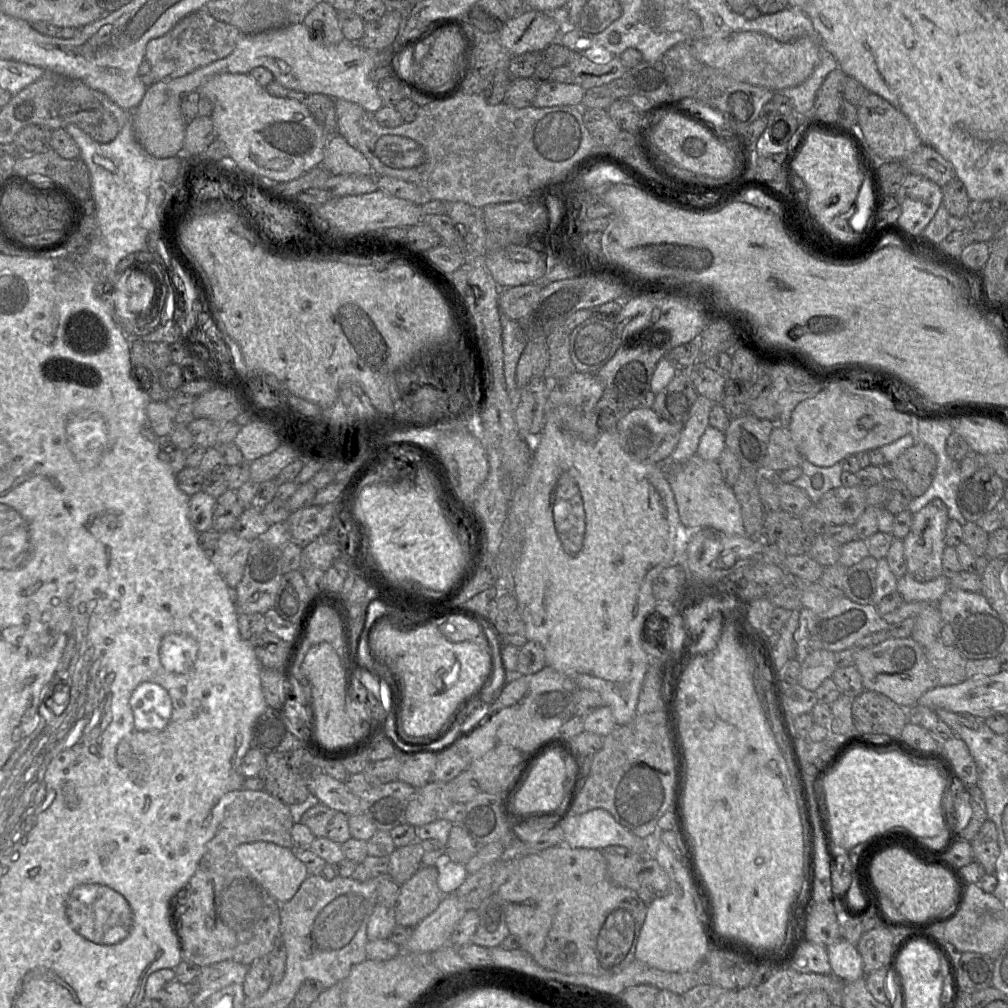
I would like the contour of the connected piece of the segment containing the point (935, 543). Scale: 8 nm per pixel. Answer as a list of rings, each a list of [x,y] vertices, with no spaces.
[[[934,499],[914,514],[913,524],[904,538],[907,573],[917,581],[932,581],[943,574],[943,553],[946,548],[948,509],[941,499]]]

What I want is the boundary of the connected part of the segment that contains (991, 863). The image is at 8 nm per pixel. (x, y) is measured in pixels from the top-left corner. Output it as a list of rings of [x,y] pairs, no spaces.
[[[987,819],[970,843],[974,860],[984,868],[987,874],[994,874],[999,856],[998,833],[995,824]]]

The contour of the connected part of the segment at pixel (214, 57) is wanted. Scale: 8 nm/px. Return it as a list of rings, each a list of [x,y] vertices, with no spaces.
[[[205,9],[185,16],[166,34],[150,40],[146,45],[145,58],[151,65],[154,82],[184,76],[225,58],[233,52],[242,35],[237,27],[217,20]]]

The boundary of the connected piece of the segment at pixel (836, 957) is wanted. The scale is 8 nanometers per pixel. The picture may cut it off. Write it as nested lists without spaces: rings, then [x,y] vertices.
[[[839,939],[827,946],[832,973],[844,982],[855,981],[865,977],[864,966],[856,945]]]

